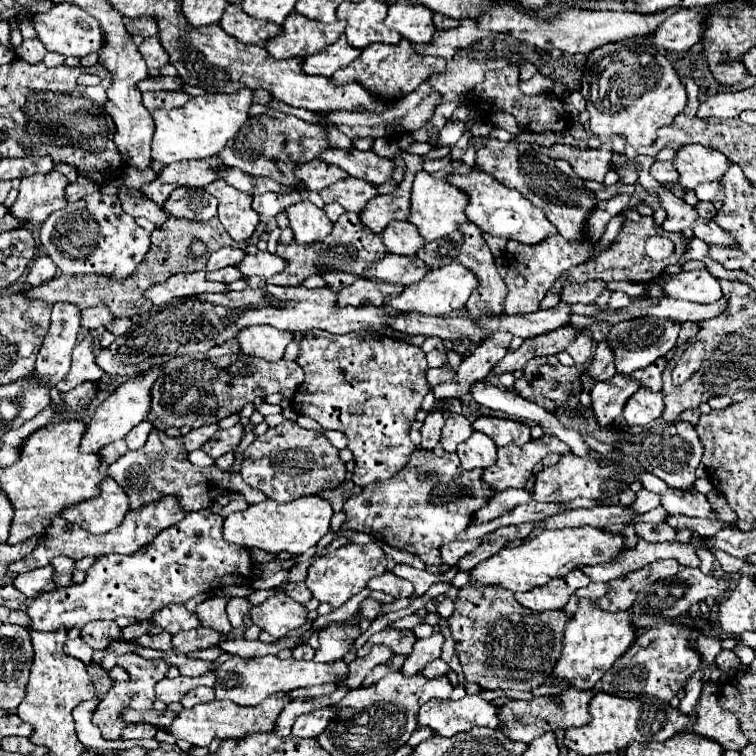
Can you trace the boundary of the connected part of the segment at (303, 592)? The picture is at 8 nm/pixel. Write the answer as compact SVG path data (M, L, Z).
M304 582L288 584L288 586L286 586L286 596L288 596L288 598L294 598L296 602L302 602L302 604L308 604L310 598L312 598L312 594L310 594L310 590L306 588Z

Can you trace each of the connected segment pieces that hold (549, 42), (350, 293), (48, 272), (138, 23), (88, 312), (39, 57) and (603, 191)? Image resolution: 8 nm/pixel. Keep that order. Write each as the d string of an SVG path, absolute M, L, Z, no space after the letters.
M502 4L496 8L490 8L482 18L478 18L478 26L484 30L494 30L494 32L504 32L510 34L518 40L530 42L538 46L540 50L554 50L558 48L564 54L588 54L594 48L608 44L608 42L618 42L626 38L644 38L650 32L658 28L660 22L668 18L668 14L674 14L678 10L664 10L658 14L640 14L640 12L598 12L598 10L562 10L556 16L548 18L538 18L532 14L526 14L518 10L516 6Z
M356 278L354 284L346 286L344 290L338 292L338 304L340 306L362 306L362 304L372 304L372 306L384 306L384 300L388 296L398 296L402 294L406 286L402 284L388 284L388 282L368 282L366 278Z
M38 256L32 262L32 268L30 268L26 282L30 286L40 286L40 284L52 280L54 276L56 276L56 266L54 266L54 262L50 262L50 256Z
M124 18L124 26L130 34L138 34L142 38L158 34L158 26L154 26L154 18Z
M102 302L98 306L82 310L82 326L86 330L96 330L96 328L108 326L112 320L114 320L114 316L110 314L110 310L106 310L106 306L102 306Z
M24 40L16 48L16 56L30 62L30 64L40 64L44 60L44 56L46 56L46 48L38 40Z
M586 182L586 188L592 190L592 192L598 196L598 200L612 198L612 196L616 194L616 186L622 186L622 182L616 182L616 184L610 186L610 188L606 188L602 182Z

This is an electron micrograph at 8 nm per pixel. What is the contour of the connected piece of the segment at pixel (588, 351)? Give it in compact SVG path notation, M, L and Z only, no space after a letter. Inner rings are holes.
M578 334L576 342L570 344L566 352L574 358L574 362L576 362L578 366L584 366L584 364L588 364L590 358L592 358L592 340L588 338L588 334Z

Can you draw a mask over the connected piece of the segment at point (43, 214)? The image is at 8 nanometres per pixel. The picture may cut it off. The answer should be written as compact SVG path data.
M58 170L48 174L32 174L22 178L20 194L10 206L10 212L24 222L42 224L52 212L66 206L68 178Z

